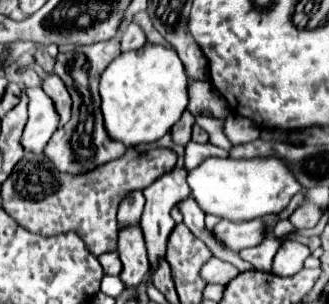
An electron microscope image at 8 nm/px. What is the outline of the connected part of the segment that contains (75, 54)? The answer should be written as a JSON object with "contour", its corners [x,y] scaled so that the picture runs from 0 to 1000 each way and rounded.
{"contour":[[[337,125],[301,145],[277,151],[234,151],[222,171],[179,178],[173,211],[161,243],[173,243],[185,263],[198,263],[204,296],[216,303],[222,322],[222,375],[216,395],[179,421],[155,461],[137,480],[137,513],[179,553],[185,566],[216,566],[216,572],[252,572],[271,566],[271,553],[307,546],[331,526],[350,526],[356,513],[374,513],[386,493],[374,467],[343,461],[319,414],[313,414],[313,375],[307,375],[307,322],[301,322],[301,257],[313,230],[368,178],[362,158],[362,125]]]}

